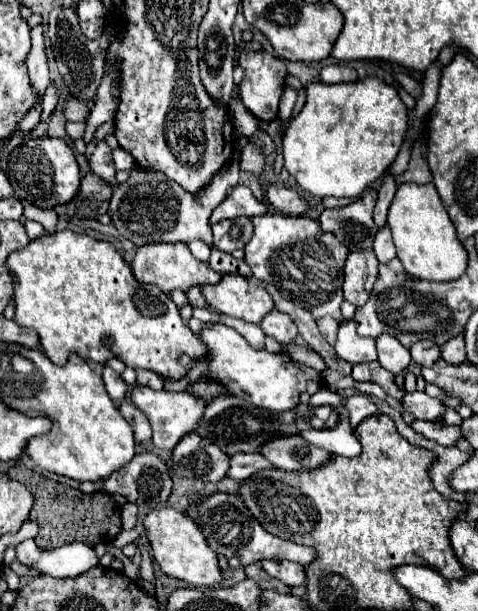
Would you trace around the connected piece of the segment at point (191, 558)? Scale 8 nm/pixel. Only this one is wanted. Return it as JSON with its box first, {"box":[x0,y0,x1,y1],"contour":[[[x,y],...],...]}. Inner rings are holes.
{"box":[144,506,224,588],"contour":[[[164,506],[164,508],[152,510],[146,516],[144,526],[148,532],[150,546],[152,546],[152,556],[166,576],[184,580],[192,586],[206,586],[206,588],[216,586],[224,580],[224,572],[218,566],[216,552],[208,546],[200,528],[186,514]]]}

